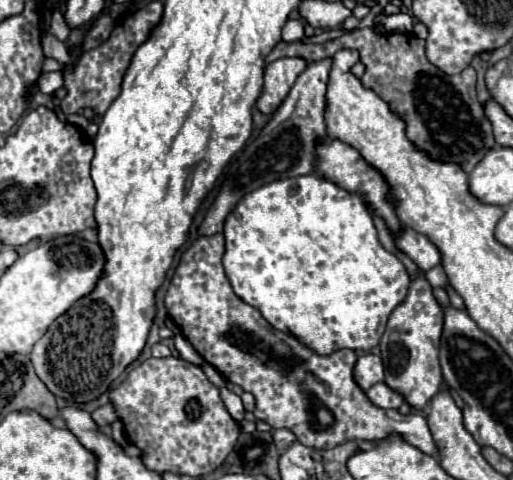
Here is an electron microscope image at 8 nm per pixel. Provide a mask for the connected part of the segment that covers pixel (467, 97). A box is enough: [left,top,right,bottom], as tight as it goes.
[265,29,495,173]

